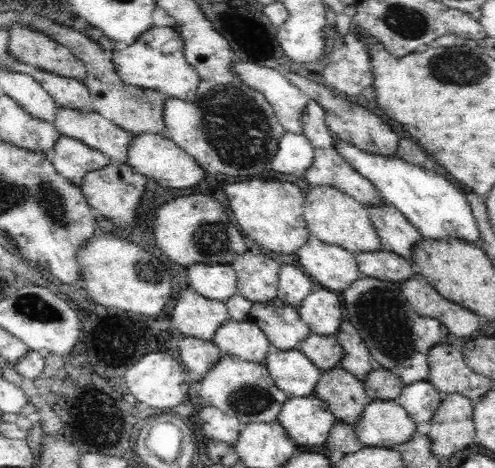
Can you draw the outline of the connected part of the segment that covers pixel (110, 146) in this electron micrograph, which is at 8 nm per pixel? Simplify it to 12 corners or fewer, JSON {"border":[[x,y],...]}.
{"border":[[57,106],[61,135],[127,164],[132,134],[101,116]]}

